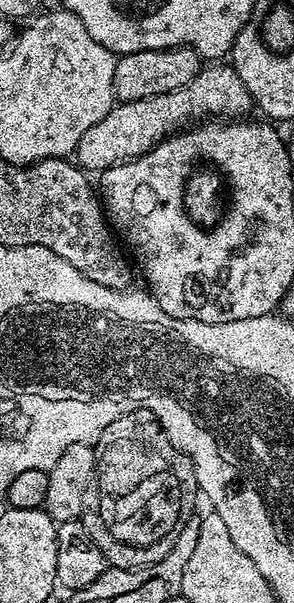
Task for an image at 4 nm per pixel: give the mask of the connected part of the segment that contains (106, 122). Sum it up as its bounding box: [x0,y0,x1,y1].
[74,63,254,171]

